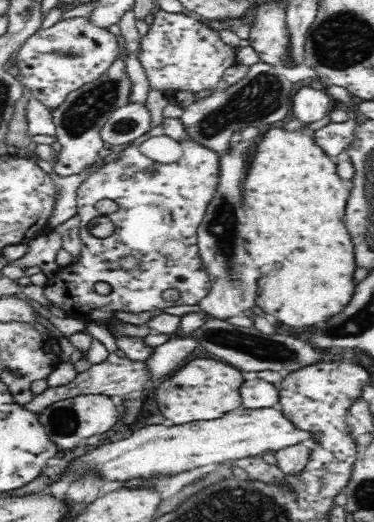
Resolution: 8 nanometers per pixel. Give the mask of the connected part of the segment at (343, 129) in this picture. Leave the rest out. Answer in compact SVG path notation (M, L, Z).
M354 117L346 122L331 122L313 132L318 145L324 149L330 157L338 156L348 150L356 134L357 124Z

